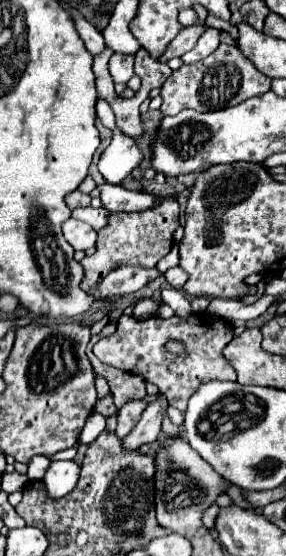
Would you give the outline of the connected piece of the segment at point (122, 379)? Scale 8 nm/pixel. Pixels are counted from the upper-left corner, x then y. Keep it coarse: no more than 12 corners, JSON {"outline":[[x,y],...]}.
{"outline":[[109,321],[93,335],[86,354],[94,373],[106,377],[116,407],[146,395],[146,381],[128,371],[102,365],[93,346],[116,332]]}

